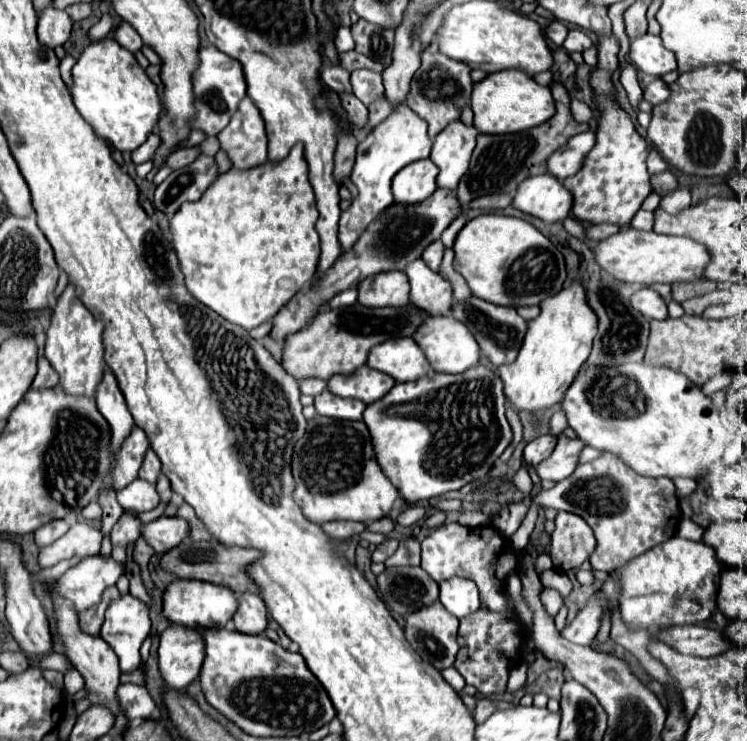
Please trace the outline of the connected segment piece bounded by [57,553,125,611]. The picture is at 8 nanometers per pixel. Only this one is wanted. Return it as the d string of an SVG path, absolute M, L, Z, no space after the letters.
M97 553L83 557L75 567L61 575L57 581L57 591L71 599L77 611L85 611L87 607L99 603L103 589L115 585L123 573L123 563L115 561L111 555L105 557Z

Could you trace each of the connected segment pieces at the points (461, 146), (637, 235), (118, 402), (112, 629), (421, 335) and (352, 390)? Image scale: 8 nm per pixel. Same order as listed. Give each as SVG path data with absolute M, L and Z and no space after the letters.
M461 119L451 121L433 141L431 161L439 167L437 185L445 189L457 189L459 179L465 175L469 167L471 153L475 149L477 129L473 125L465 125Z
M627 227L613 237L607 237L599 243L591 245L597 263L611 273L619 281L639 283L639 285L653 285L653 283L689 283L701 281L703 271L711 259L707 247L701 243L691 241L689 237L675 237L675 235L659 235L653 231L639 231Z
M105 367L103 381L99 383L99 389L95 393L95 399L97 399L99 411L111 425L111 449L115 451L125 441L125 437L131 433L131 427L135 423L127 409L125 397L115 381L115 375L107 367Z
M131 593L111 601L105 611L101 637L113 647L119 657L121 671L135 671L141 663L139 647L149 635L151 621L147 605Z
M427 315L427 321L423 321L423 325L419 325L413 339L423 349L431 367L439 373L463 373L465 369L477 365L477 361L479 361L477 341L471 337L471 333L465 329L465 325L461 321L455 321L451 315L449 317Z
M363 365L351 375L333 375L327 383L327 389L333 395L359 399L369 405L379 397L383 397L385 393L389 393L393 385L395 385L393 377L385 373L377 373L375 369Z

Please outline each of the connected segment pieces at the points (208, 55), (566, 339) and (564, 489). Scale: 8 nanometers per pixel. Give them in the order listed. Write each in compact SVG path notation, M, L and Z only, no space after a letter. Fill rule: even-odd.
M213 45L203 47L199 51L199 57L201 57L201 65L193 75L195 107L197 107L193 129L203 129L207 135L217 135L229 123L239 101L247 95L247 83L243 81L243 67L233 57L227 57L223 51L215 49Z
M571 283L555 293L555 297L541 301L539 307L539 317L527 323L527 335L517 361L499 367L505 383L505 397L517 411L529 411L531 415L549 409L563 399L563 393L569 389L577 371L591 353L591 343L599 323L595 311L587 305L583 283Z
M601 451L601 457L591 463L579 465L571 477L557 481L553 489L537 493L531 507L551 507L555 511L569 511L583 517L597 537L595 551L589 559L591 567L607 573L623 566L639 553L667 541L667 537L673 537L679 517L679 499L671 479L649 479L637 475L619 457L607 451Z

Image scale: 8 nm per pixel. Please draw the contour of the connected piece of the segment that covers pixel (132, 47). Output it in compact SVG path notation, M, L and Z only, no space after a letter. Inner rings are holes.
M121 21L121 23L113 29L113 37L115 37L115 41L117 41L119 45L123 45L125 49L129 49L131 53L135 53L135 51L139 51L139 49L143 47L143 41L141 41L139 33L137 33L131 25L127 25L127 21Z

